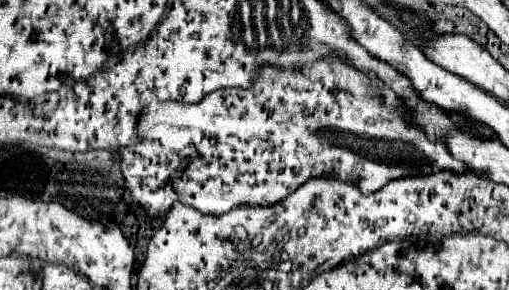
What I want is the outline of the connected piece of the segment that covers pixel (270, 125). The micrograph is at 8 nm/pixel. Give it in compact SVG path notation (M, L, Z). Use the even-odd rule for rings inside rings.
M339 55L325 59L325 61L317 61L317 63L307 63L295 71L273 71L273 69L281 69L275 65L261 65L255 71L255 81L253 81L253 89L219 89L219 91L211 91L207 93L207 97L203 97L199 103L181 103L181 101L169 101L169 103L151 103L147 107L143 107L143 111L139 113L139 121L137 121L137 135L139 141L135 145L129 147L119 147L119 155L121 155L121 173L125 179L125 187L131 191L131 199L145 209L149 219L159 219L165 217L171 203L179 201L183 205L189 205L193 209L197 209L199 213L205 215L223 215L239 205L275 205L279 201L283 201L289 193L293 193L299 185L303 185L305 181L313 179L313 177L335 177L339 181L347 181L347 183L355 183L359 185L363 195L371 195L375 191L379 191L381 187L385 187L389 181L393 179L401 179L401 177L415 177L415 175L431 175L431 173L439 173L439 171L451 171L451 173L475 173L475 175L485 175L485 171L477 173L475 169L471 169L467 163L457 161L455 157L451 157L449 149L445 147L443 141L431 141L423 129L415 127L411 121L411 113L405 105L405 101L397 101L397 93L387 87L379 77L375 77L375 73L363 73L351 65L345 63L345 59ZM257 73L267 73L263 79L257 79ZM291 73L323 73L323 93L313 91L313 89L303 89L303 83L299 83L295 77L291 77Z

